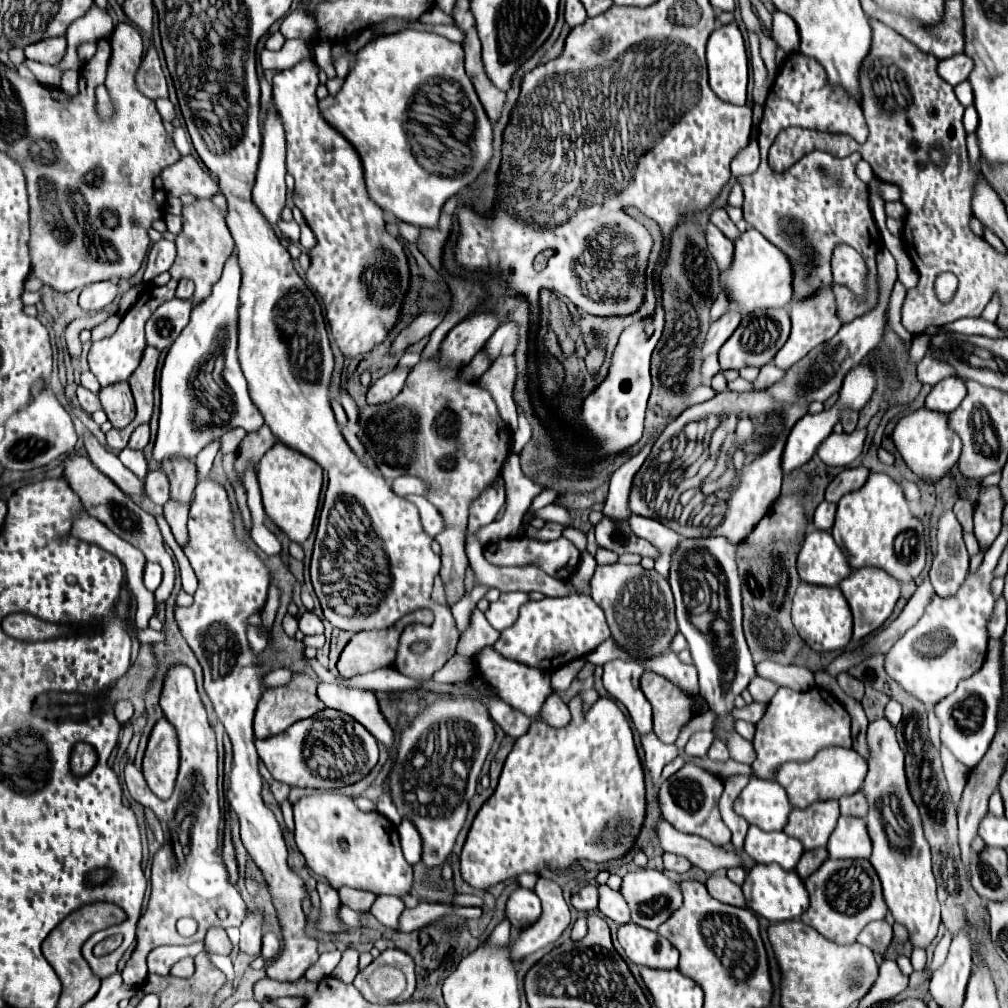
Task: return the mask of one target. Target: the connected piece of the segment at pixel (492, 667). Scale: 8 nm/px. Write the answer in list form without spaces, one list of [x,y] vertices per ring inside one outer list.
[[[485,647],[481,649],[477,655],[475,655],[475,661],[477,661],[477,667],[479,671],[485,675],[485,679],[497,687],[499,691],[499,697],[503,701],[507,701],[511,707],[523,711],[525,715],[537,715],[541,711],[541,705],[545,701],[545,697],[551,693],[551,681],[549,681],[549,673],[543,673],[541,669],[531,669],[527,665],[519,665],[515,661],[509,661],[505,659],[503,655],[499,655],[497,651],[493,651],[491,647]]]

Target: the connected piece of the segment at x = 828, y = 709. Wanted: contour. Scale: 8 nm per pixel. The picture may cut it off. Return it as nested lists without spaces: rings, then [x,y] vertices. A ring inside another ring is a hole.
[[[813,687],[809,691],[797,693],[793,689],[777,689],[763,719],[755,725],[753,747],[757,759],[751,769],[759,779],[775,779],[777,769],[787,761],[809,761],[817,751],[825,747],[847,747],[851,749],[851,715],[845,707],[831,697],[823,687]]]

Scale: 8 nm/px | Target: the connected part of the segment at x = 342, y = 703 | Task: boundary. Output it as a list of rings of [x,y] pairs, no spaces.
[[[319,683],[319,699],[333,709],[339,709],[347,715],[351,715],[355,721],[363,723],[363,727],[367,727],[373,737],[381,743],[387,745],[389,753],[395,755],[393,749],[393,731],[387,723],[387,719],[383,717],[377,697],[373,691],[361,691],[361,689],[343,689],[337,685],[327,685],[327,683]]]

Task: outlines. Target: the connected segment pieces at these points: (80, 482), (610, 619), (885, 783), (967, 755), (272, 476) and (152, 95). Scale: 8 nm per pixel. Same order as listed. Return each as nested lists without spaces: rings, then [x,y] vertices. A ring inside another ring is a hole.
[[[81,455],[67,457],[65,459],[63,477],[67,479],[69,487],[79,495],[85,511],[91,517],[99,519],[115,535],[119,535],[127,543],[135,545],[137,549],[141,549],[145,553],[147,561],[153,561],[153,563],[159,563],[161,565],[161,569],[163,569],[163,581],[161,581],[161,585],[155,591],[155,599],[157,599],[157,603],[163,603],[163,599],[169,599],[175,583],[175,565],[174,560],[171,559],[171,555],[163,547],[163,537],[161,537],[161,531],[157,527],[155,517],[149,515],[147,511],[143,511],[139,505],[135,505],[131,501],[131,497],[125,495],[107,475],[103,475],[87,457],[81,457]]]
[[[621,563],[601,565],[595,569],[595,575],[591,579],[591,597],[603,609],[611,635],[623,649],[627,649],[629,653],[639,655],[639,657],[651,657],[651,655],[669,651],[669,641],[677,633],[673,593],[671,593],[669,583],[663,577],[659,577],[655,569],[645,571],[645,569],[641,569],[641,565],[621,565]]]
[[[877,719],[869,723],[867,745],[869,745],[869,757],[867,757],[869,773],[865,777],[861,791],[869,803],[869,813],[865,817],[867,831],[873,843],[873,853],[869,861],[879,875],[885,903],[891,909],[895,921],[907,927],[909,941],[915,947],[927,947],[937,935],[941,915],[939,915],[939,901],[935,893],[937,889],[935,877],[931,871],[929,845],[923,835],[919,809],[915,801],[911,801],[911,793],[907,789],[903,749],[897,743],[895,727],[887,719]],[[887,817],[891,819],[887,821]],[[887,825],[891,825],[889,827],[891,833]]]
[[[1001,639],[989,641],[989,653],[983,669],[979,673],[963,679],[959,687],[935,705],[935,713],[941,721],[941,741],[951,749],[951,753],[967,767],[975,767],[989,749],[995,735],[997,713],[1001,703],[1001,675],[999,675],[999,647]]]
[[[275,443],[259,461],[259,471],[257,471],[261,495],[263,495],[263,507],[267,517],[295,543],[303,543],[311,531],[313,531],[313,521],[317,515],[319,507],[319,493],[323,485],[323,471],[321,467],[305,457],[303,453],[283,445]]]
[[[151,47],[147,51],[145,59],[141,61],[135,83],[137,83],[137,89],[153,101],[159,97],[167,97],[167,83],[165,83],[163,71],[161,71],[161,63],[159,63],[155,47]]]

